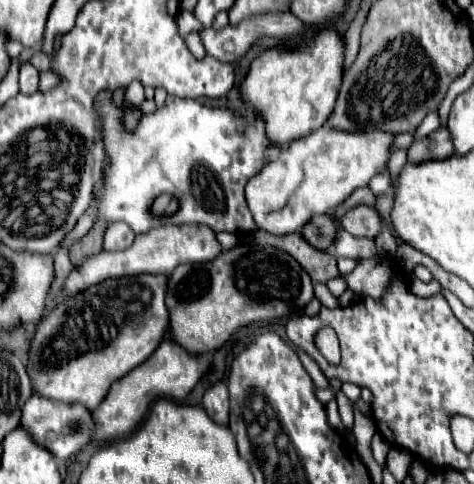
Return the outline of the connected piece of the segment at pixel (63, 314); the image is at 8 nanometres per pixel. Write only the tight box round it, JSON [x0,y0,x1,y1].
[28,274,170,410]

